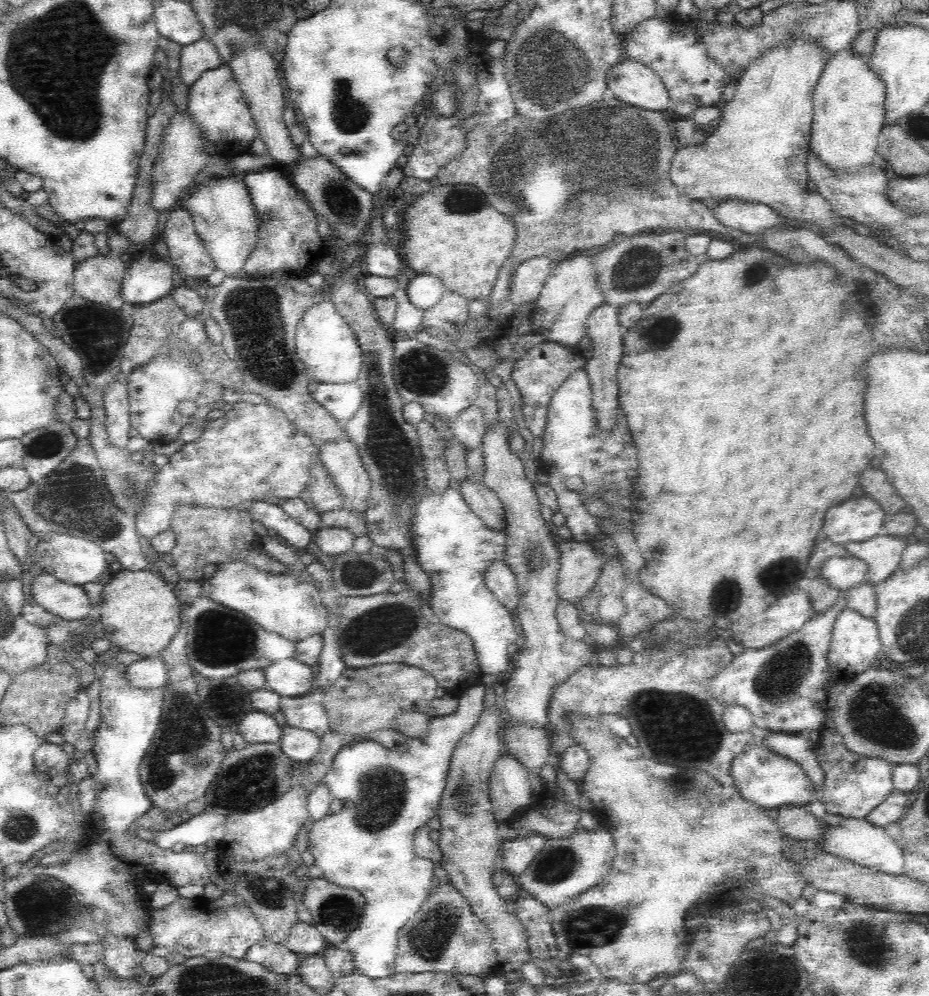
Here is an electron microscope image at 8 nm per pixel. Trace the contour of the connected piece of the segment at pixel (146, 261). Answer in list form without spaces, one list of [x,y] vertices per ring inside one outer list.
[[[140,256],[126,270],[119,298],[121,302],[135,306],[154,302],[172,292],[172,276],[177,274],[170,263],[160,262],[160,259],[152,260],[150,256]]]

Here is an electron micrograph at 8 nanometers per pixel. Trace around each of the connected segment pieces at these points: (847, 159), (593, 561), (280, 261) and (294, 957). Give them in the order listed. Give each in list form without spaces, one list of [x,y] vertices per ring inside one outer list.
[[[847,49],[843,57],[831,54],[813,90],[813,121],[809,148],[836,174],[848,174],[866,164],[872,164],[879,154],[876,152],[878,136],[885,125],[886,89],[883,80],[867,65],[866,56]]]
[[[557,540],[560,551],[559,601],[579,604],[588,590],[595,588],[606,554],[597,552],[590,541]]]
[[[280,170],[251,171],[242,176],[258,217],[258,242],[242,268],[246,274],[271,276],[285,270],[295,277],[305,278],[316,271],[320,260],[327,256],[328,248],[322,244],[317,226],[319,219],[310,208],[303,192],[284,178]]]
[[[266,936],[250,946],[245,956],[246,960],[262,964],[266,970],[287,976],[296,972],[301,958],[285,944],[270,943]]]

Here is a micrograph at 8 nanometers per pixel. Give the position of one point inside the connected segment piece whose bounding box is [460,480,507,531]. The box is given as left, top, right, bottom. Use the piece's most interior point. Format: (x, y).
(482, 501)

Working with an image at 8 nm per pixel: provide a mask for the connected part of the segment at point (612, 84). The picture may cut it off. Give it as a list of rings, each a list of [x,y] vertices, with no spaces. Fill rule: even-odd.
[[[624,59],[606,74],[608,89],[618,100],[650,111],[669,107],[670,93],[662,79],[645,64]]]

